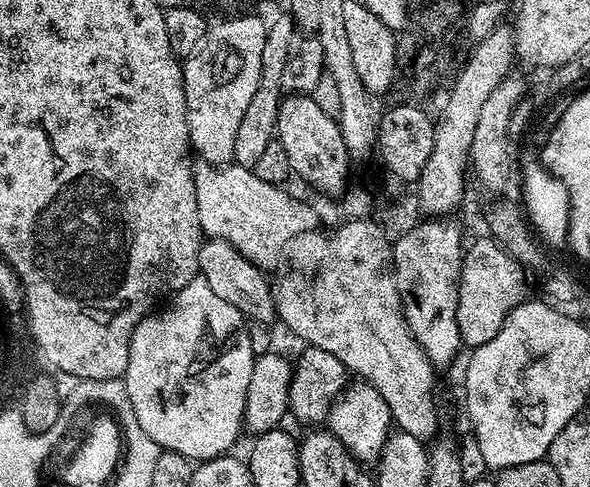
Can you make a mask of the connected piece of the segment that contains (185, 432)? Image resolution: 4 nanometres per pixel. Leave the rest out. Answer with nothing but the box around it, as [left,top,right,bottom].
[122,275,255,463]

